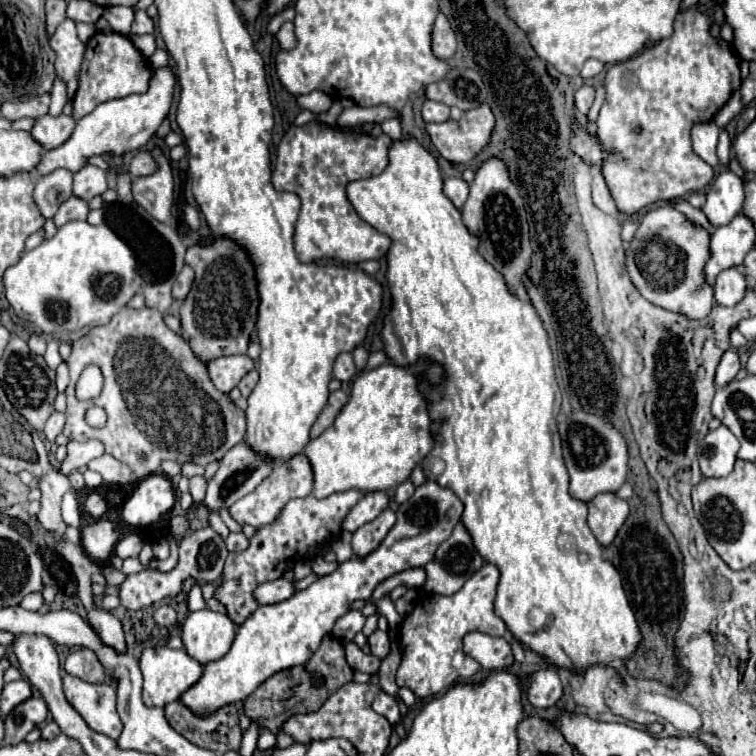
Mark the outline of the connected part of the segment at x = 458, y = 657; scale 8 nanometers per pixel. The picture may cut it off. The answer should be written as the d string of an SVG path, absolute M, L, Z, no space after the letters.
M485 564L477 570L459 592L451 596L431 594L415 604L413 612L401 624L401 644L405 656L397 670L397 686L407 686L419 698L429 698L447 690L457 680L471 678L481 670L479 662L461 652L461 640L469 632L485 632L491 636L507 636L507 626L493 612L493 600L499 584L499 568Z

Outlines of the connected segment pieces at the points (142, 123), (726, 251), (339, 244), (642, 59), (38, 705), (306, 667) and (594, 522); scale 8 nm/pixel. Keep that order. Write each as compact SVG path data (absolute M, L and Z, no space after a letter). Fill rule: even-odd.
M155 68L149 90L145 94L133 94L127 98L99 104L91 114L77 120L77 126L65 144L41 154L35 172L47 176L57 168L69 168L75 174L89 164L91 156L103 156L103 154L123 156L145 146L161 126L163 118L169 114L171 100L173 100L173 86L175 86L175 78L171 74L171 68Z
M739 212L727 226L715 228L711 234L711 258L705 266L705 278L709 284L715 282L715 276L731 266L741 266L745 254L755 244L755 228L751 220Z
M317 120L305 126L291 126L287 130L277 148L277 162L271 180L275 190L293 192L301 198L301 212L295 224L293 240L297 258L303 264L321 258L357 264L385 256L391 246L389 236L377 232L357 216L347 200L345 186L351 180L381 174L387 166L389 144L391 138L387 134L371 138L369 134L353 134L349 130L325 126Z
M715 2L713 12L701 10L699 4L681 10L675 18L675 32L671 38L657 42L625 62L617 62L607 70L607 98L597 118L597 136L609 150L613 150L611 158L603 164L603 176L621 212L635 214L647 204L679 198L713 180L713 168L693 154L689 132L693 124L709 122L741 86L741 58L729 42L711 34L713 24L725 24L725 14L719 2ZM635 126L641 126L641 134L633 132Z
M29 698L21 702L13 712L5 718L5 738L1 746L13 746L25 740L25 736L47 718L47 704L43 698Z
M325 636L321 646L315 650L315 654L311 656L309 662L289 668L289 670L281 670L277 674L273 674L271 678L267 678L247 700L245 700L245 714L259 722L261 726L269 726L273 732L277 732L277 728L291 716L297 712L315 712L323 706L323 702L335 692L339 690L343 684L353 680L353 670L345 660L345 648L337 638Z
M599 494L589 506L589 528L601 546L609 546L629 516L629 504L617 494Z

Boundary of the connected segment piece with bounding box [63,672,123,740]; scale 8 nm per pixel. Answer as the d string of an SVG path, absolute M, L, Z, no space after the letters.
M63 674L63 692L69 704L83 716L91 730L113 740L123 732L123 722L115 708L115 686L109 682L91 684L77 676Z

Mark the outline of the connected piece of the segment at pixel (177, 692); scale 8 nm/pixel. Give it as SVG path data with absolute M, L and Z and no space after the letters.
M151 646L143 650L139 660L139 668L143 672L143 702L145 706L167 706L169 702L181 698L203 674L203 666L195 662L185 650L171 650L167 646Z

